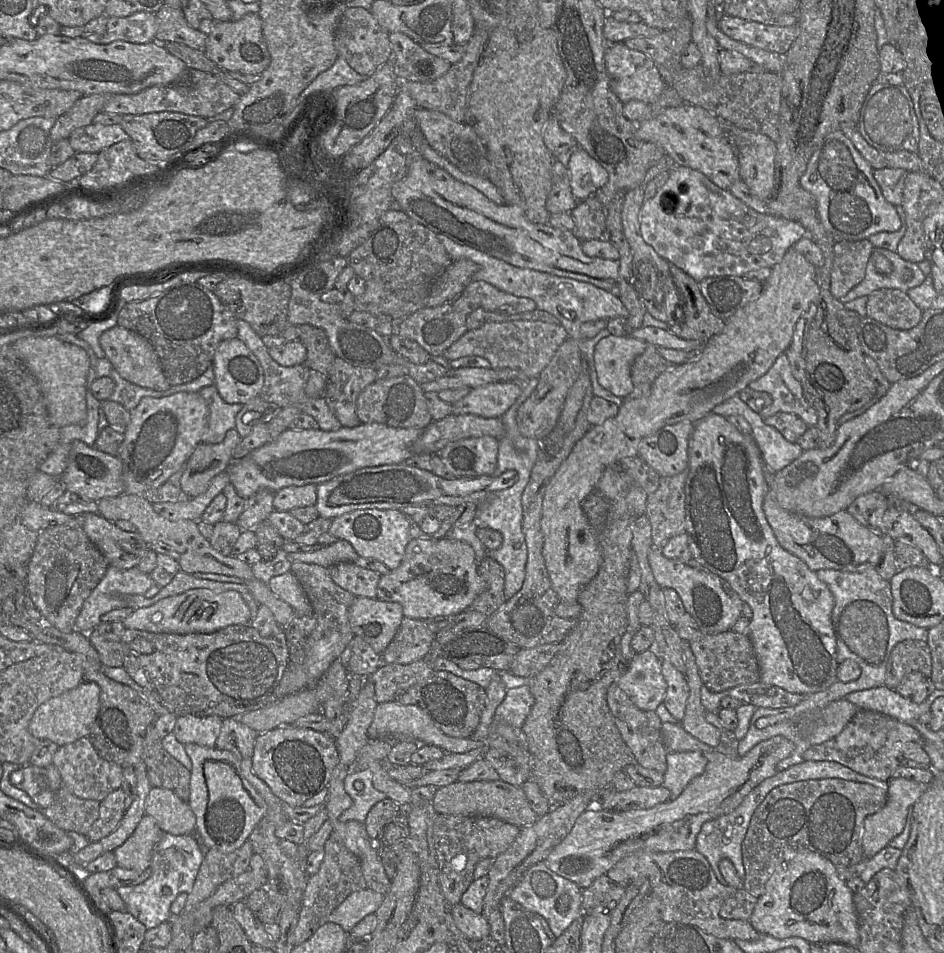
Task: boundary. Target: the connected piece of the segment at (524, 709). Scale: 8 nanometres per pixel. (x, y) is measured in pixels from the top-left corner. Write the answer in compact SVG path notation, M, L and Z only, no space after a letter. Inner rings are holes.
M500 671L499 673L507 692L495 711L495 721L521 730L534 704L534 697L528 686L531 678L516 676L509 671Z

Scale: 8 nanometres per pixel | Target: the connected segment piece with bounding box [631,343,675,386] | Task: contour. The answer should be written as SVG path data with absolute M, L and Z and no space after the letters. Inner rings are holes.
M647 343L645 351L637 356L631 366L631 380L635 385L651 384L663 372L670 370L675 364L661 357L656 346Z

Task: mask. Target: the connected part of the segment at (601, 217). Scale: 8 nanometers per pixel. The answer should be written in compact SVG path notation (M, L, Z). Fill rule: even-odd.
M592 196L579 201L570 212L575 227L572 233L581 241L607 237L606 208Z

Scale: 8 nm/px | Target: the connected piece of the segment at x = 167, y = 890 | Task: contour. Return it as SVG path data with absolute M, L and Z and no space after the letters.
M162 833L151 857L151 875L141 884L123 886L116 889L125 903L125 909L146 928L152 929L171 917L170 907L180 893L192 890L200 865L204 858L204 848L195 834L172 835Z

